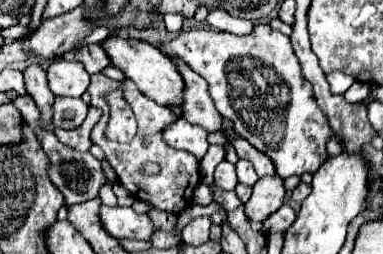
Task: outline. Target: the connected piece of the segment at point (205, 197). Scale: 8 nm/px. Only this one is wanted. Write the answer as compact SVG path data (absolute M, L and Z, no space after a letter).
M200 183L198 189L194 191L194 199L192 201L198 203L198 205L210 205L212 203L212 191L210 191L210 187Z

